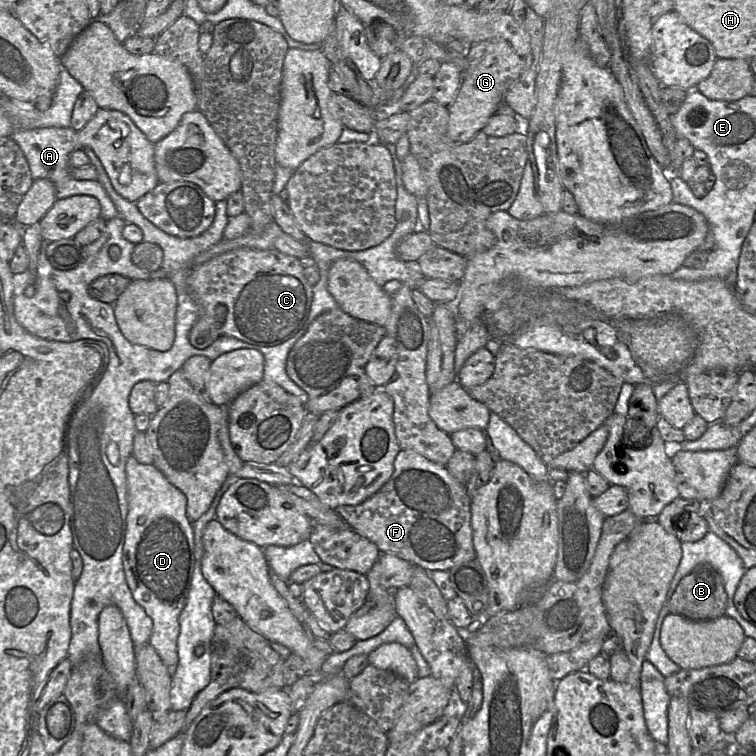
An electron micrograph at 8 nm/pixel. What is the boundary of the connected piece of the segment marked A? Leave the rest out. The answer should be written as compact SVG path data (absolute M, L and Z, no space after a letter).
M39 128L18 129L10 136L23 151L31 171L32 178L48 179L56 187L57 199L64 199L76 195L90 195L95 197L101 205L101 217L105 221L118 217L117 208L103 186L97 180L77 180L72 176L70 155L76 149L77 131L67 128Z

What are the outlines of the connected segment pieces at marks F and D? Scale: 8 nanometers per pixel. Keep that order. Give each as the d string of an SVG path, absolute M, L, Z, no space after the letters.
M402 450L394 461L389 480L370 498L358 505L338 506L336 512L350 528L374 543L381 553L390 553L425 571L447 571L475 560L470 497L466 486L457 481L446 466L434 463L413 450Z
M130 455L125 471L128 491L128 513L123 547L125 577L134 600L143 607L153 621L153 632L149 643L173 676L179 661L177 645L180 633L179 617L187 602L195 566L193 522L186 514L186 496L172 485L153 464L141 464Z

